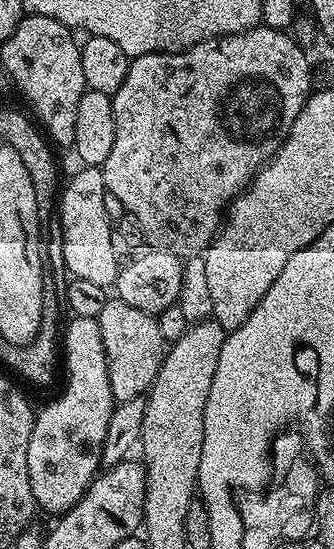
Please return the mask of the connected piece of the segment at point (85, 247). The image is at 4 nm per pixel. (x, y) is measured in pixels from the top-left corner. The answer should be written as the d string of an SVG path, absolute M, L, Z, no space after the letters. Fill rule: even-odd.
M83 166L72 176L66 179L61 193L57 198L57 230L63 233L63 266L68 270L71 278L90 280L93 284L114 287L121 269L121 261L115 255L115 242L111 239L111 218L107 215L109 195L107 185L103 179L103 171L98 166Z

